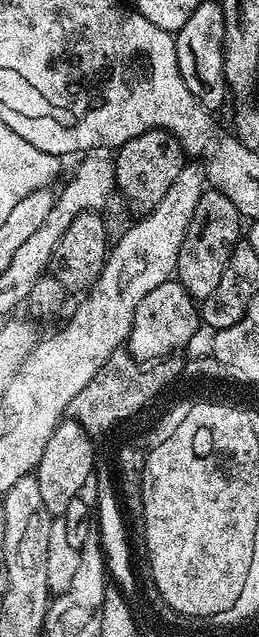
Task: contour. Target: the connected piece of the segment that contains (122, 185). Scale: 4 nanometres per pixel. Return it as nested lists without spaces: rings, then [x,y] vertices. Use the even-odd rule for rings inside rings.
[[[150,128],[144,134],[124,142],[124,146],[117,149],[114,161],[114,182],[117,191],[135,208],[135,213],[145,214],[153,210],[156,202],[168,194],[168,186],[176,182],[176,174],[188,162],[186,151],[180,142],[170,132],[163,128]]]

